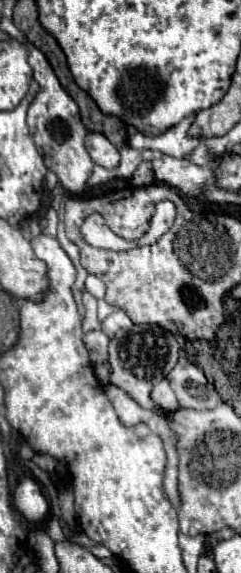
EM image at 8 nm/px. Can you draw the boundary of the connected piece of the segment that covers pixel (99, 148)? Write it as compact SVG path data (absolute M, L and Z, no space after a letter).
M95 131L87 133L85 147L97 165L105 169L113 169L119 165L119 151L103 133L95 133Z

